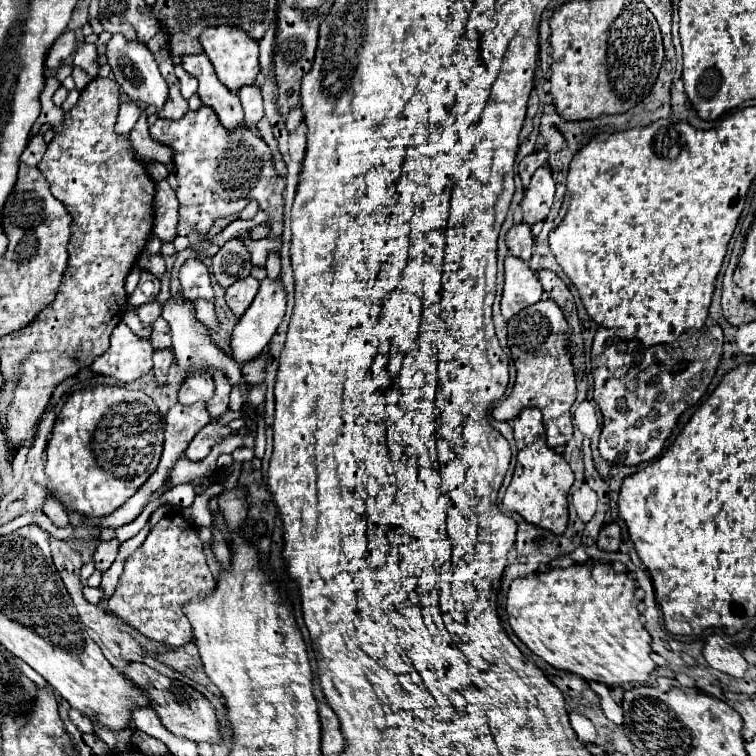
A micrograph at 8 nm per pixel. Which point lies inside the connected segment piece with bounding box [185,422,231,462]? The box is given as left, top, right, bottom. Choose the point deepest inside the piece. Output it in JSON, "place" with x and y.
{"place":[214,433]}

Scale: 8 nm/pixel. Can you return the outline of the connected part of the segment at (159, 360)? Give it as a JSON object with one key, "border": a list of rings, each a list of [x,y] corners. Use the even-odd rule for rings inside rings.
{"border":[[[163,348],[163,350],[155,350],[153,354],[153,372],[157,378],[157,384],[165,384],[165,374],[169,370],[169,366],[173,364],[173,352],[171,348]]]}

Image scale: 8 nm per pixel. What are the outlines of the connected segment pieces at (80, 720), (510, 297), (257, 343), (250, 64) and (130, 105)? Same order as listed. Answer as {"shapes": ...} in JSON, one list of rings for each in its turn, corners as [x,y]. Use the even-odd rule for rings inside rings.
{"shapes":[[[[69,710],[69,718],[71,718],[71,722],[81,730],[81,732],[87,732],[87,734],[95,734],[95,726],[93,726],[93,722],[89,720],[89,718],[85,718],[83,714],[79,714],[77,710]]],[[[507,254],[505,258],[505,288],[501,300],[501,314],[505,320],[519,310],[541,300],[543,288],[537,274],[519,258]]],[[[281,278],[261,280],[261,288],[259,288],[255,300],[247,308],[247,312],[239,318],[239,322],[237,322],[237,326],[231,334],[231,352],[233,352],[233,358],[237,362],[253,360],[255,356],[265,352],[271,336],[275,334],[277,326],[281,324],[281,320],[285,316],[285,306],[287,306],[287,292],[285,292],[285,286],[283,286]]],[[[235,26],[205,28],[205,32],[199,36],[199,42],[205,54],[209,56],[211,64],[215,66],[219,80],[231,92],[239,92],[241,86],[251,86],[255,82],[255,76],[259,74],[259,44],[251,36],[247,36],[247,32]]],[[[121,102],[119,106],[119,118],[117,118],[117,124],[115,124],[115,132],[117,134],[129,134],[133,124],[137,122],[139,118],[139,106],[135,102]]]]}

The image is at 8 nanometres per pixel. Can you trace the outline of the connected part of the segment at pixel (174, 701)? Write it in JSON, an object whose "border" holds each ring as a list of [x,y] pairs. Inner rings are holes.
{"border":[[[133,662],[129,664],[129,678],[131,682],[135,682],[137,686],[145,688],[151,696],[151,704],[157,712],[157,716],[161,718],[163,726],[179,736],[179,738],[187,738],[193,742],[211,742],[211,744],[219,744],[221,738],[221,724],[217,718],[217,710],[213,708],[213,704],[193,686],[187,686],[179,680],[173,680],[169,676],[163,676],[159,672],[155,672],[153,668],[149,668],[147,664],[139,664]]]}

